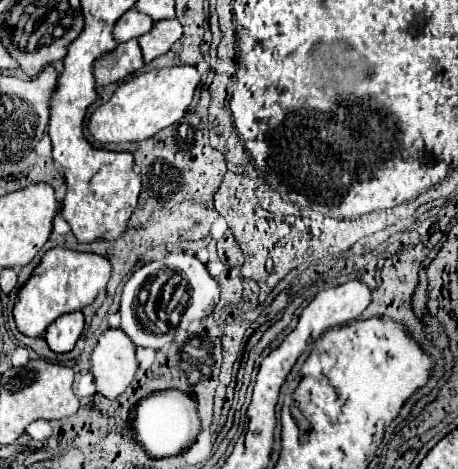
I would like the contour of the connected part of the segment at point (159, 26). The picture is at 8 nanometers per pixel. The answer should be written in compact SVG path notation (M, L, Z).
M164 19L164 21L156 21L154 27L142 35L140 47L144 53L144 61L150 63L152 59L164 55L170 51L170 47L182 37L182 25L178 19Z

